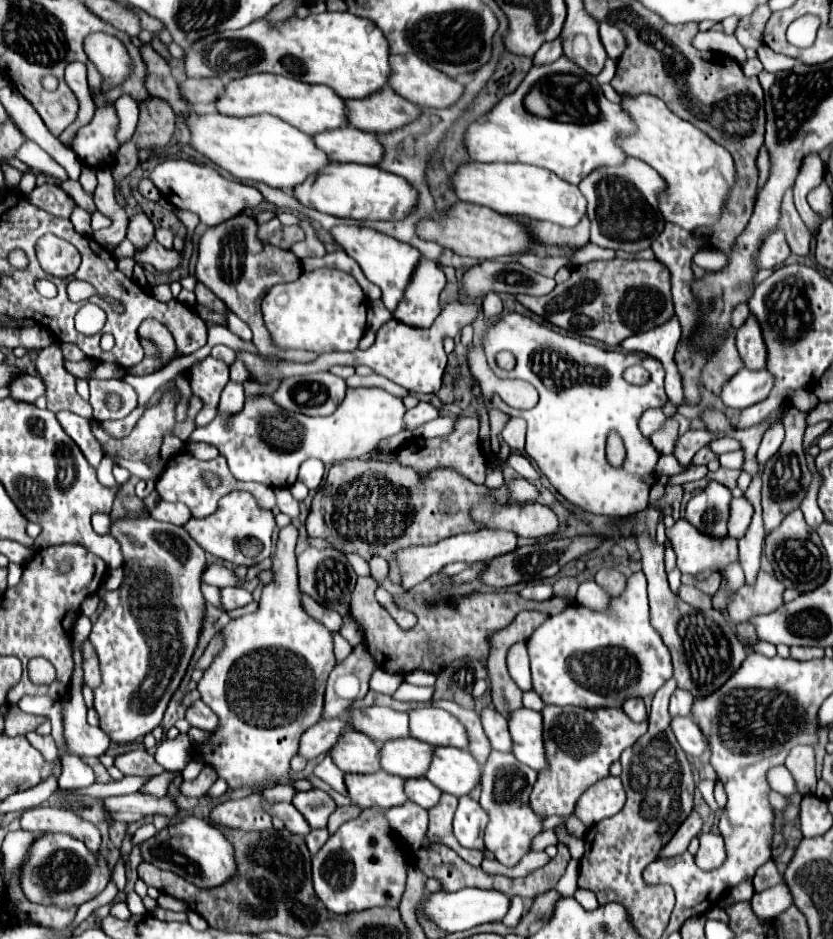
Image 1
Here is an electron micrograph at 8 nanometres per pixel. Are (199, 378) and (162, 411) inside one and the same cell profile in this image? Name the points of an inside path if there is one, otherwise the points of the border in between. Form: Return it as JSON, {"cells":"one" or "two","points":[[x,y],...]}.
{"cells":"two","points":[[193,394],[197,395],[203,401],[203,407],[200,409],[200,412],[196,415],[195,418],[196,427]]}

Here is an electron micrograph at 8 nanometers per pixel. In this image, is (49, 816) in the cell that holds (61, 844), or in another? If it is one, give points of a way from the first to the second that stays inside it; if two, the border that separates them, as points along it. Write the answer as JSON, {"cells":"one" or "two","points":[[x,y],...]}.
{"cells":"two","points":[[39,834],[65,833],[71,835],[72,837],[75,837],[76,839],[79,839],[80,841],[83,841],[86,844],[87,850],[99,852]]}

